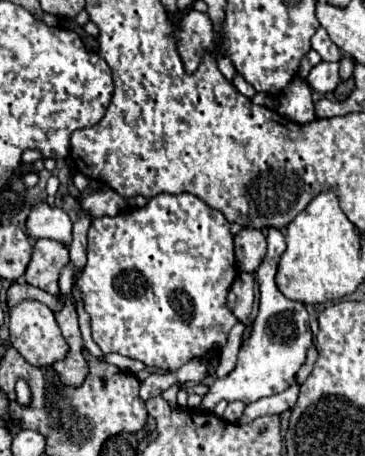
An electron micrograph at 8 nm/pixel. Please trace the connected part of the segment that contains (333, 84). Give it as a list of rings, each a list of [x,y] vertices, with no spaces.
[[[319,62],[311,72],[309,72],[309,86],[315,92],[329,94],[337,88],[339,84],[339,62]]]

